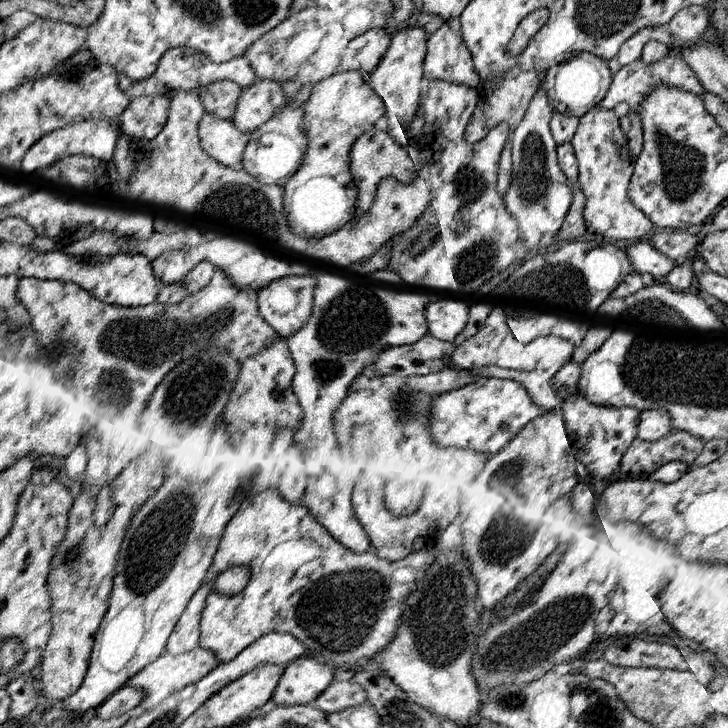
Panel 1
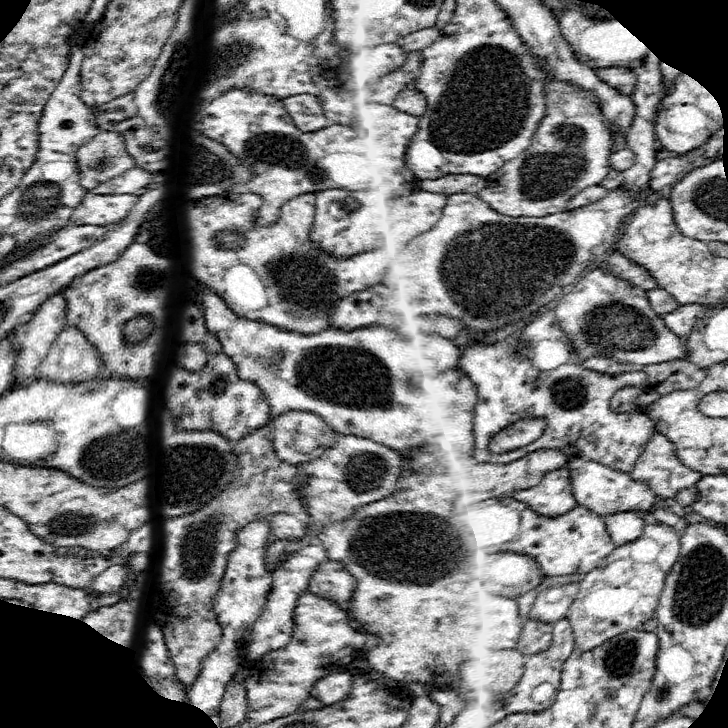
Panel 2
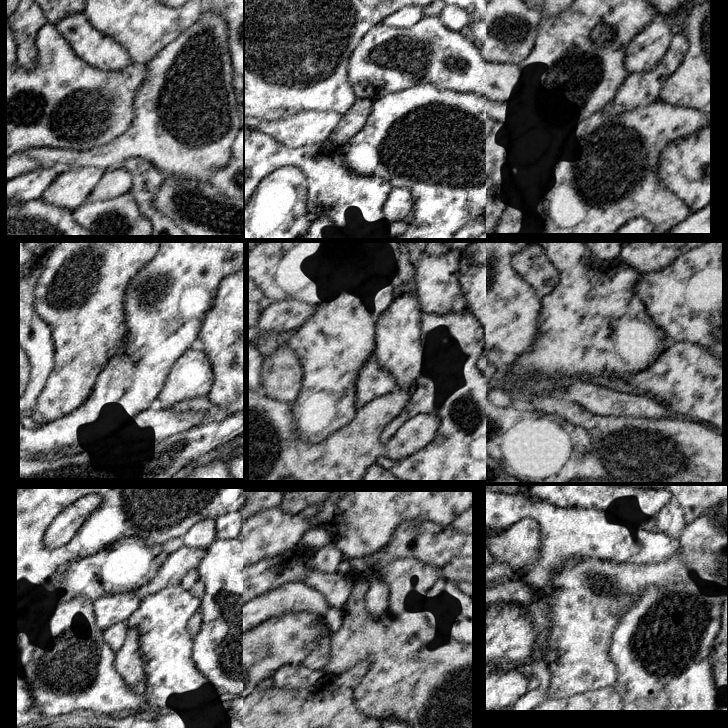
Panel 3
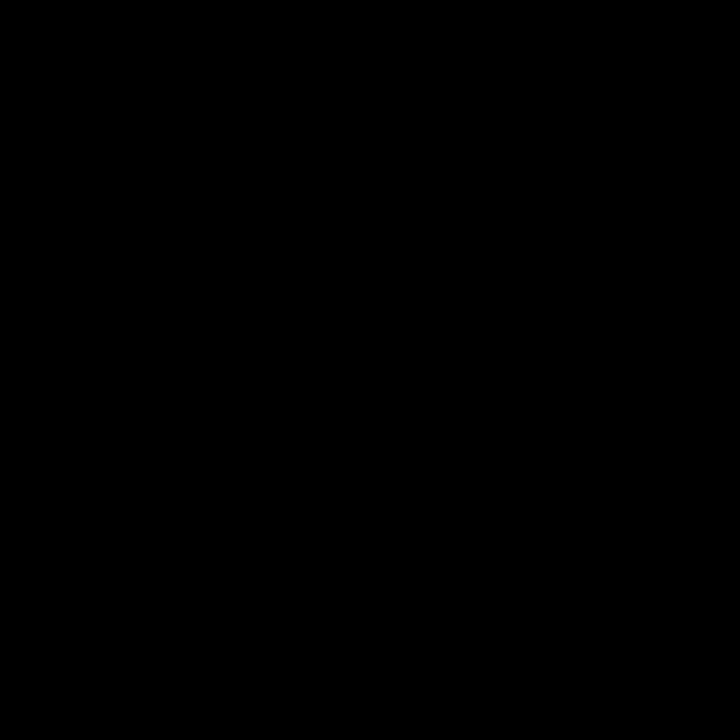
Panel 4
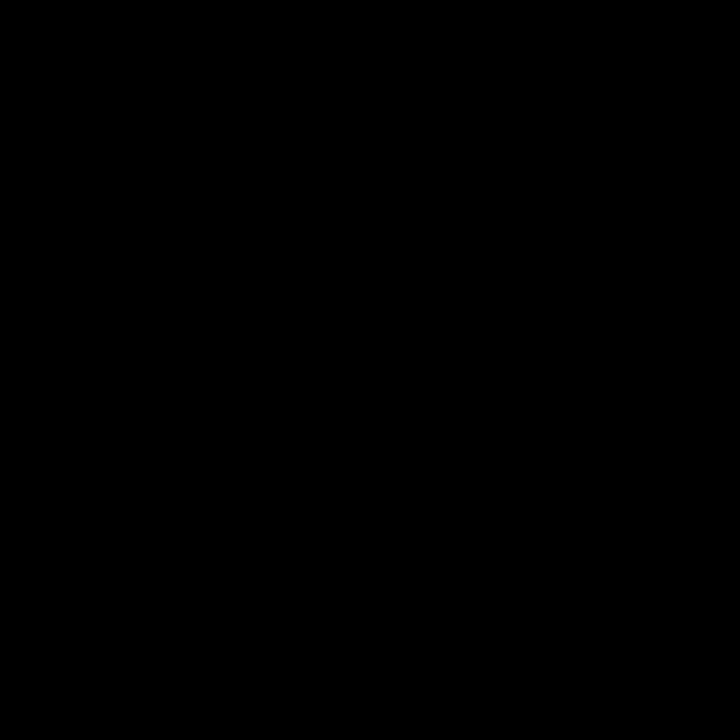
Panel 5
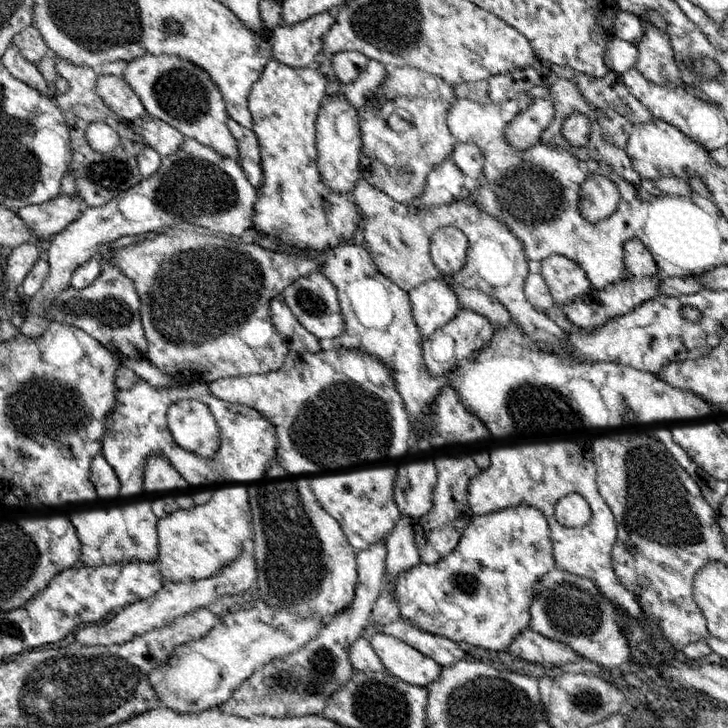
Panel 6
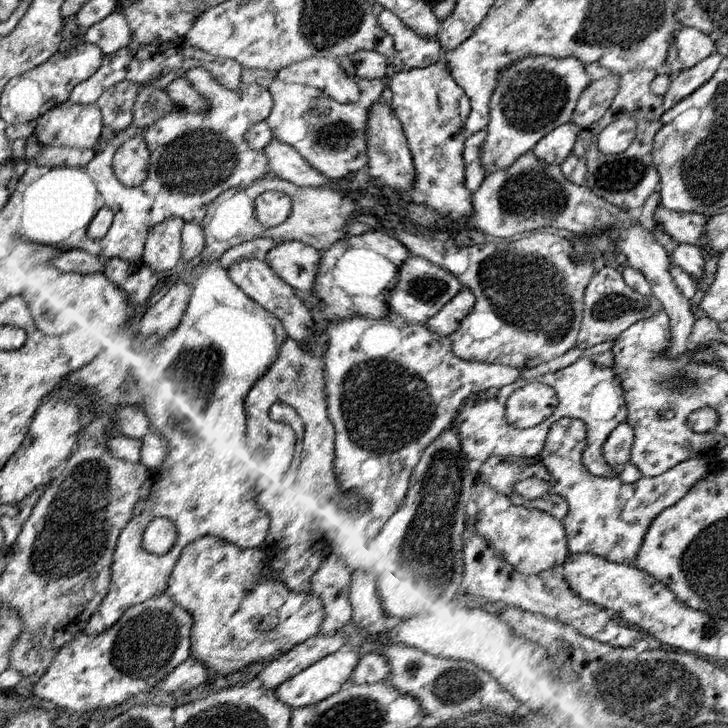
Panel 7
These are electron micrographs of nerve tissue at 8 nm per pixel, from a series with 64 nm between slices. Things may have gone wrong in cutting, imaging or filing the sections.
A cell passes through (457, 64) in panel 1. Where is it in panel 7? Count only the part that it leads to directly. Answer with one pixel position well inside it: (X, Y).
(415, 51)

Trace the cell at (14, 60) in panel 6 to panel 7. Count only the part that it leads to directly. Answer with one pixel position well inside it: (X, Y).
(685, 84)

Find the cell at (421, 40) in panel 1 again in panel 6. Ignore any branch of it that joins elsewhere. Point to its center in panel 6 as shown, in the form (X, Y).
(338, 136)

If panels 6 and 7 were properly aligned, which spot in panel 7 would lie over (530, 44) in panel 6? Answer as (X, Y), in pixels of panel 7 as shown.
(196, 25)

